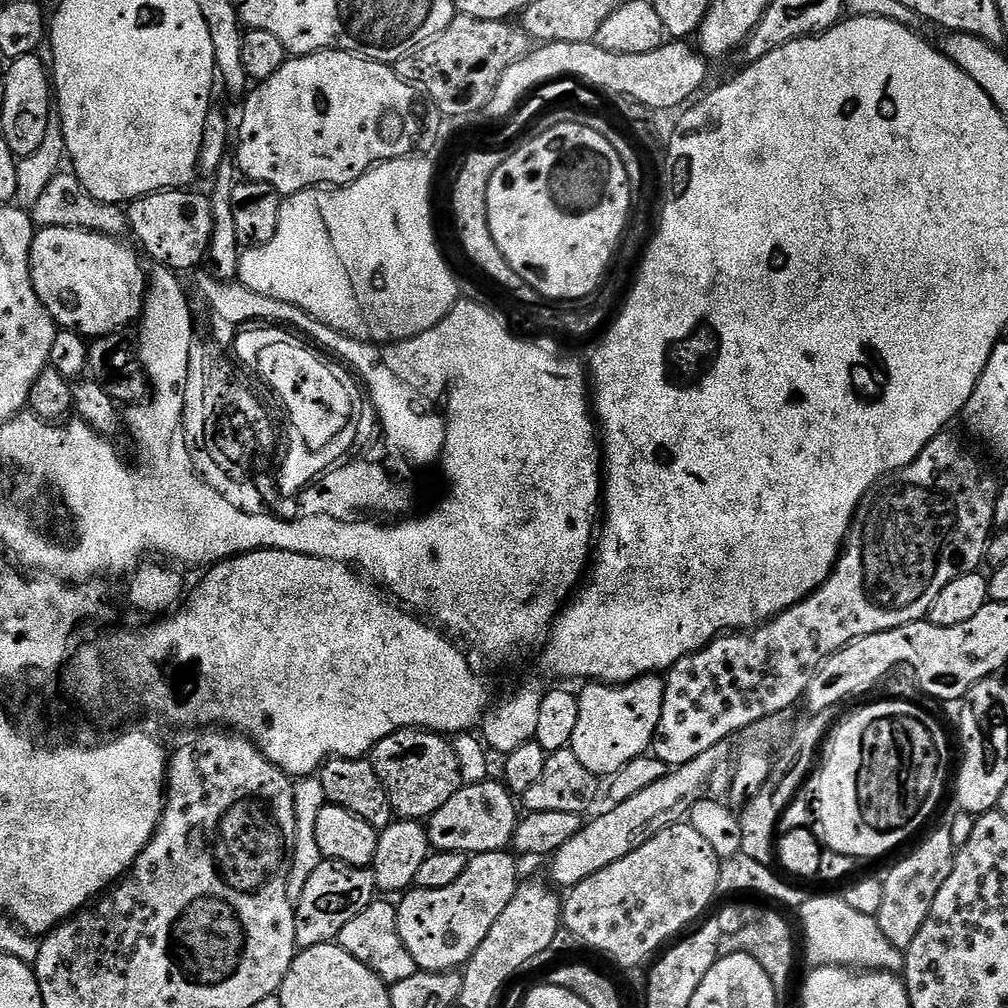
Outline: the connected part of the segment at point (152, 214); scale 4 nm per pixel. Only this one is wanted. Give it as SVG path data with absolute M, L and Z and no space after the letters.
M192 191L155 192L127 205L127 227L136 235L135 243L148 251L157 265L199 268L205 263L213 230L212 201L205 193Z

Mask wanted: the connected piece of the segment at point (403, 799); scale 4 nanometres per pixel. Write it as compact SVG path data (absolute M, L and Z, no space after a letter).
M403 728L400 732L382 738L370 753L370 759L386 794L392 803L392 811L405 820L427 821L462 787L458 770L458 754L452 749L453 741L443 735Z

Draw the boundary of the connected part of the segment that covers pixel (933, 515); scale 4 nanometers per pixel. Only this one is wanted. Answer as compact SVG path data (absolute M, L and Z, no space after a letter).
M945 430L939 436L925 446L922 454L914 458L914 462L907 464L905 468L899 468L897 472L889 472L862 498L862 502L856 511L856 517L852 520L852 528L848 532L848 538L844 541L844 547L832 572L824 581L815 588L805 600L800 600L794 606L790 606L782 614L772 617L759 628L751 630L732 630L727 634L721 634L710 641L704 648L697 652L691 652L677 662L674 667L668 669L664 676L664 701L662 702L662 718L658 722L658 730L652 739L651 755L657 756L661 762L669 766L687 766L694 762L702 754L719 749L723 740L731 738L735 732L744 732L755 729L759 720L779 717L780 712L792 708L796 703L805 699L812 676L826 661L838 650L842 650L847 644L858 638L866 638L870 634L882 634L894 630L898 626L913 624L916 620L927 617L930 606L934 606L934 598L942 594L944 587L954 578L962 578L962 574L981 571L988 555L988 541L994 535L994 506L1001 490L1001 485L964 449L964 444L956 436L951 436L951 431Z

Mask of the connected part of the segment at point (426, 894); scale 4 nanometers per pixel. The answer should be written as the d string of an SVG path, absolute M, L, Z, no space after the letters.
M511 851L483 852L472 856L458 882L442 886L442 890L422 890L413 887L403 893L396 904L398 934L410 950L421 972L450 972L463 969L468 959L482 946L490 926L498 922L502 910L514 898L518 877L517 857Z

